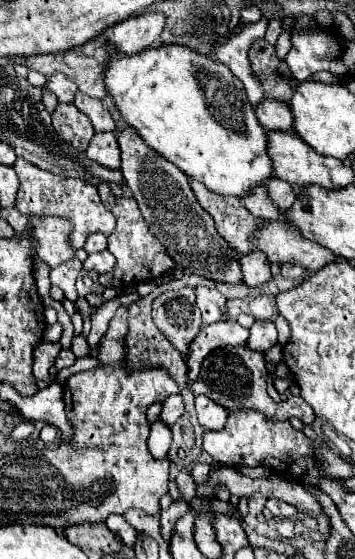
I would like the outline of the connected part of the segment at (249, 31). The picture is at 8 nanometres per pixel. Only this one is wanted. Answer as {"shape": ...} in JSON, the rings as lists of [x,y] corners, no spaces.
{"shape":[[[263,17],[259,19],[257,23],[249,23],[241,29],[241,33],[233,35],[229,39],[229,43],[225,45],[215,45],[213,53],[215,57],[227,65],[235,77],[241,79],[245,91],[247,91],[247,97],[253,105],[259,103],[259,99],[265,97],[265,91],[261,87],[261,81],[255,77],[253,69],[251,69],[251,61],[249,61],[249,49],[253,45],[255,39],[261,39],[267,31],[267,23],[269,23],[269,17]]]}

